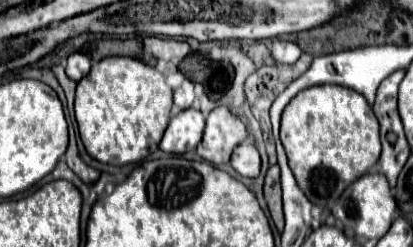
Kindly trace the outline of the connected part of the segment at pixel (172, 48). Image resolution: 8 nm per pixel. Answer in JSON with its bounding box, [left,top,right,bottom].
[144,35,190,61]

